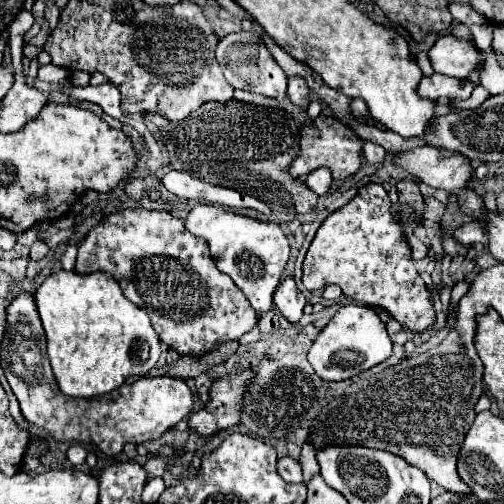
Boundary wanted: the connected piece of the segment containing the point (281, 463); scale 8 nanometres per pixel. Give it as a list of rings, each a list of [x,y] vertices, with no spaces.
[[[281,457],[277,461],[277,473],[283,477],[283,481],[287,483],[301,483],[303,475],[301,475],[301,465],[299,461],[291,459],[291,457]]]

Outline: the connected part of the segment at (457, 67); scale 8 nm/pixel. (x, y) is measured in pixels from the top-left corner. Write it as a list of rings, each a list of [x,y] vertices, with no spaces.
[[[453,35],[439,37],[427,55],[437,73],[459,79],[465,79],[475,69],[479,59],[471,43],[453,39]]]

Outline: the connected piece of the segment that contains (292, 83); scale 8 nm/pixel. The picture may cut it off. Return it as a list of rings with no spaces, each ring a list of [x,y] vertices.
[[[289,77],[287,97],[297,107],[307,107],[309,105],[309,87],[307,87],[303,77]]]

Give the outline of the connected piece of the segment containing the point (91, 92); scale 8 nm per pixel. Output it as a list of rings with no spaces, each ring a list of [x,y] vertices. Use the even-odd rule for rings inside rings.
[[[65,83],[65,85],[61,85],[61,93],[69,95],[75,101],[91,101],[91,103],[97,103],[113,119],[119,119],[119,121],[123,119],[123,113],[121,113],[121,107],[119,107],[121,95],[113,87],[113,83],[85,85],[85,87],[79,87],[79,85],[73,85],[73,83]]]

